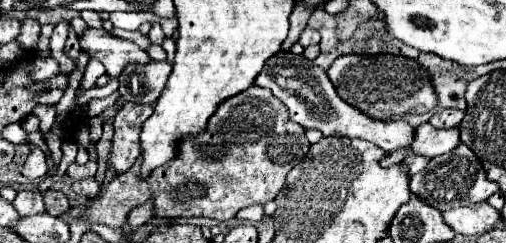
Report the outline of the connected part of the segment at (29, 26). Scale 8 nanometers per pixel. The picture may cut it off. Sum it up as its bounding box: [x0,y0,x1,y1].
[17,18,41,52]

